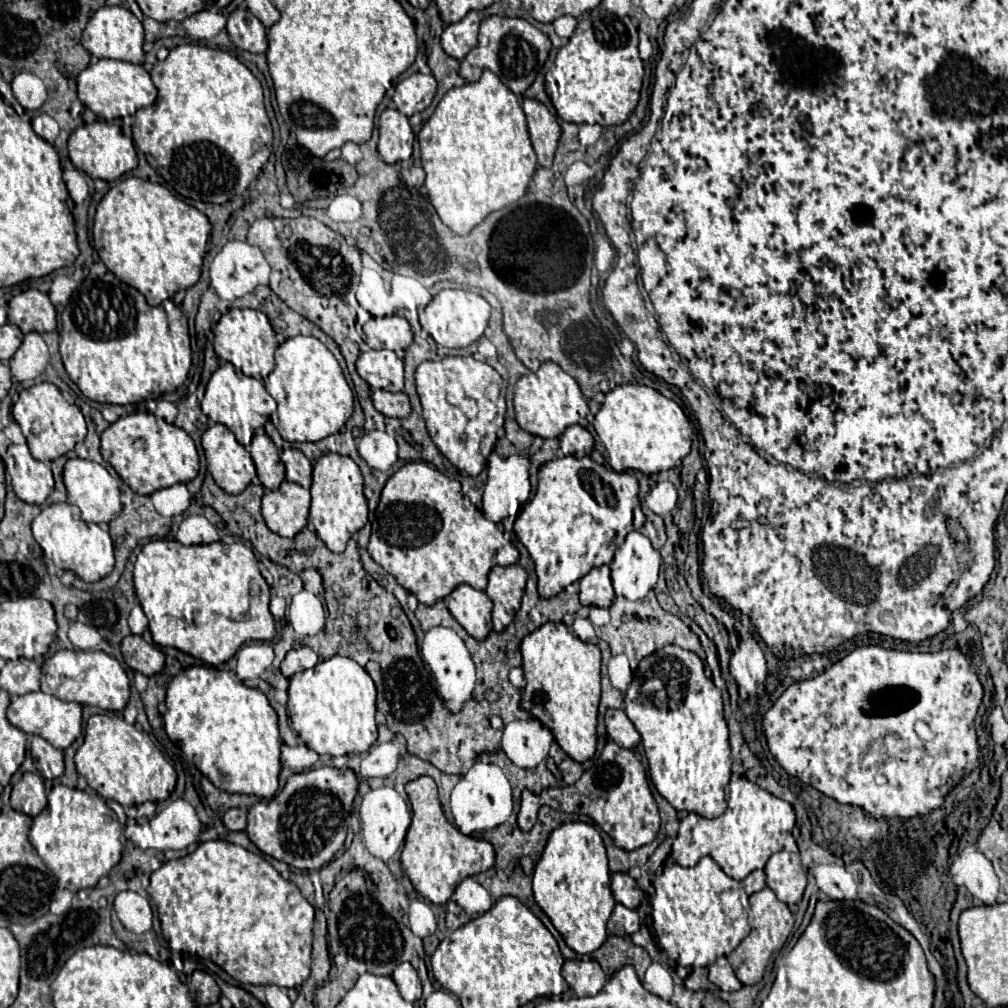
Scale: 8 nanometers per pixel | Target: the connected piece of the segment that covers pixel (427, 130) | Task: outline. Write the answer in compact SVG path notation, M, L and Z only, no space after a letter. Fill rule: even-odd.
M483 70L483 76L477 82L449 90L437 104L433 116L423 124L417 140L421 146L423 170L427 174L425 188L429 202L437 210L441 222L461 236L467 236L487 214L525 196L529 180L537 168L537 156L529 140L527 118L521 102L491 70Z

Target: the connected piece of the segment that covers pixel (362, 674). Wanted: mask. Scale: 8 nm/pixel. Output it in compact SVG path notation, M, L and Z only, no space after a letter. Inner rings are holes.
M333 656L321 660L311 670L301 670L289 680L287 712L291 728L319 756L343 756L351 752L367 752L377 740L375 722L375 684L371 676L355 660Z

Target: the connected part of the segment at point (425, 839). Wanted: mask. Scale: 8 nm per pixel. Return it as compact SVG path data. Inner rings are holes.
M421 776L405 786L405 792L411 802L413 822L407 830L405 846L401 852L401 866L413 888L433 904L445 904L455 886L479 872L489 870L495 864L495 850L489 842L461 834L443 814L441 802L437 796L437 784L429 776Z

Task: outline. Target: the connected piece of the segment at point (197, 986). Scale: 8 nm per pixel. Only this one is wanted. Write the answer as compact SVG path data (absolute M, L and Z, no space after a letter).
M201 970L193 972L191 988L195 990L195 998L197 998L199 1004L215 1004L221 996L221 990L215 984L215 980L209 974L201 972Z

